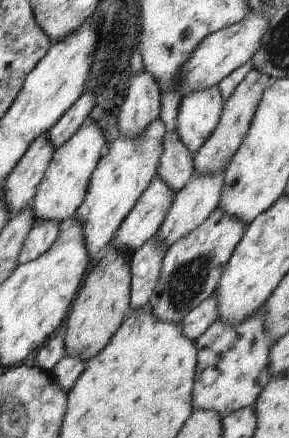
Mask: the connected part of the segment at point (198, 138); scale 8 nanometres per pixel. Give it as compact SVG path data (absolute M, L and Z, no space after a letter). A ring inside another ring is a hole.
M219 87L193 91L181 99L176 118L176 133L191 156L211 136L224 105Z

